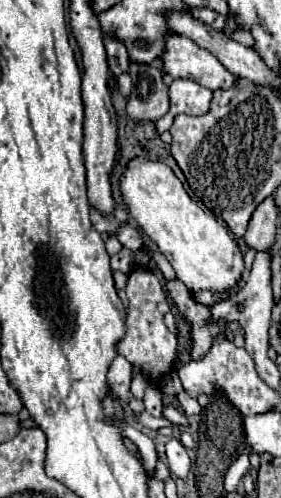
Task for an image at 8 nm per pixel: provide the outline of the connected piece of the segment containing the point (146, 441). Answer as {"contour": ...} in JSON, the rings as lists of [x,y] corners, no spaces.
{"contour":[[[126,421],[120,422],[119,425],[124,436],[127,436],[137,446],[145,463],[145,468],[149,474],[152,474],[156,470],[158,461],[153,441]]]}

